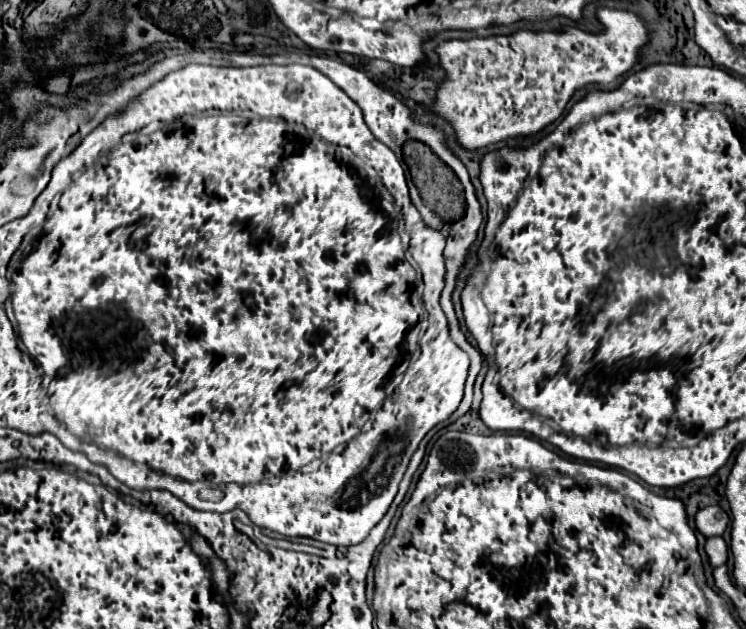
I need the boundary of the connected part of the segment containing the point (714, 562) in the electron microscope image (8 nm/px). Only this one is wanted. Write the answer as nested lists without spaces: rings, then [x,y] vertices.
[[[720,536],[708,538],[708,540],[706,540],[704,550],[706,550],[706,554],[708,554],[708,562],[710,562],[710,566],[712,566],[712,568],[718,568],[718,566],[726,564],[728,548],[726,548],[724,538],[720,538]]]

